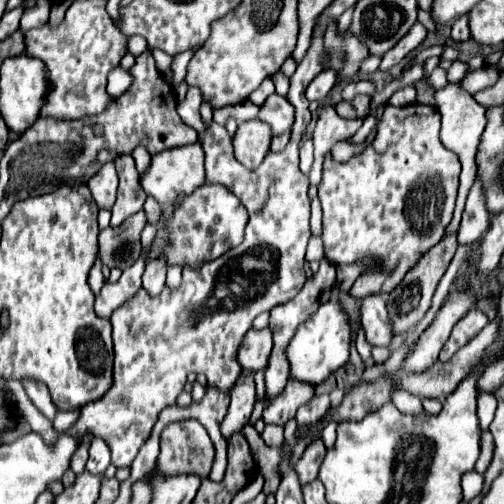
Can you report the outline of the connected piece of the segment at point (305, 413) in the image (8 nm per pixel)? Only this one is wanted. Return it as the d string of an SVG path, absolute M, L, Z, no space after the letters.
M326 394L324 396L314 396L308 404L298 408L298 412L296 412L298 426L306 426L306 424L318 422L324 416L324 412L328 410L328 406L330 406L330 398Z

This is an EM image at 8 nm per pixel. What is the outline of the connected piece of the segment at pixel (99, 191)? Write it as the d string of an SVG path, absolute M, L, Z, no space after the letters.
M112 162L104 164L94 176L92 180L88 180L88 188L98 204L98 208L102 210L110 210L116 202L116 188L118 188L118 176L116 176L116 168Z

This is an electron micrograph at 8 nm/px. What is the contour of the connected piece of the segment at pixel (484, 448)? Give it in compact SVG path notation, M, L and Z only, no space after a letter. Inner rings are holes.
M482 432L482 440L480 440L480 458L476 462L476 472L484 472L490 462L492 462L492 456L494 456L494 440L492 440L492 434L490 432Z

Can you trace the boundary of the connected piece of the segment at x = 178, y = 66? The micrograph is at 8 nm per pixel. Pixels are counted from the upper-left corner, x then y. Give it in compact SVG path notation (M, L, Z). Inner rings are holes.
M194 50L174 56L174 62L172 62L172 70L174 70L174 80L172 80L172 84L174 84L174 86L178 86L178 84L184 82L184 78L186 78L186 66L188 66L192 54L194 54Z

